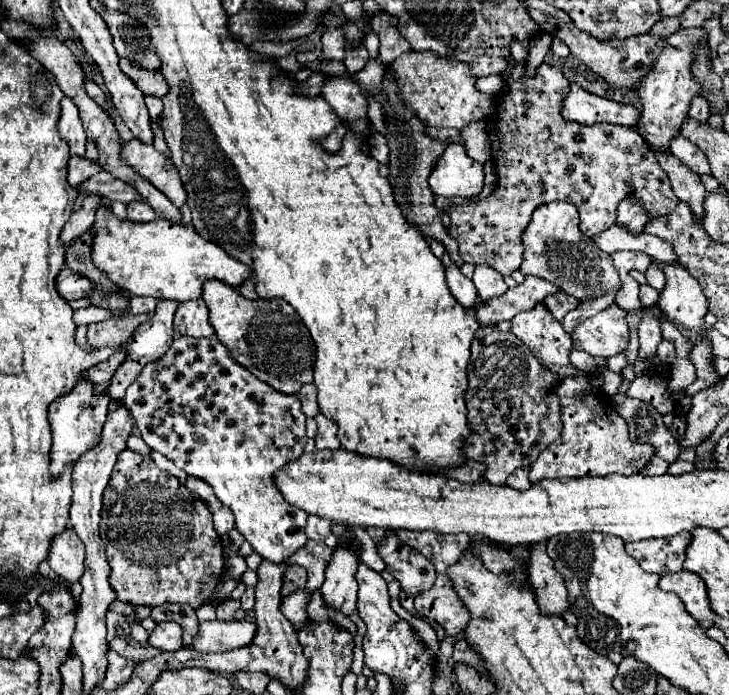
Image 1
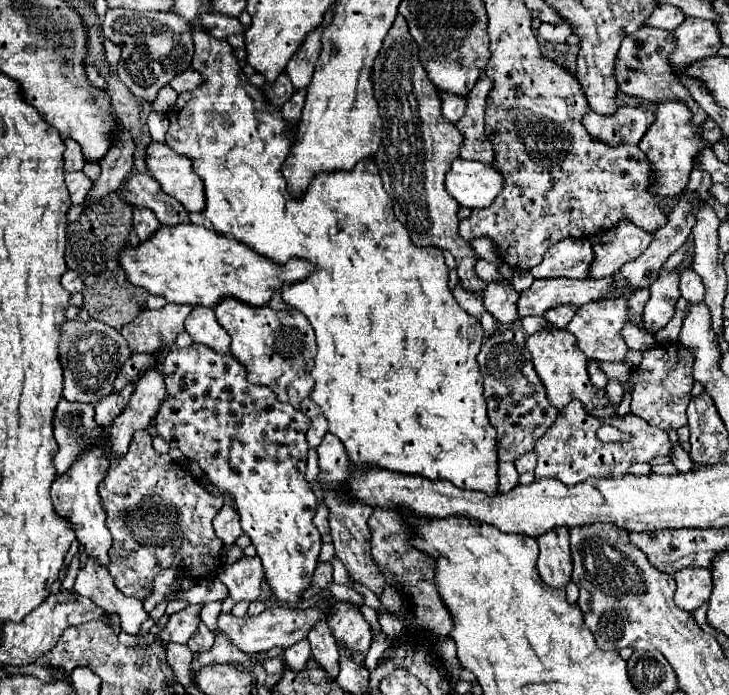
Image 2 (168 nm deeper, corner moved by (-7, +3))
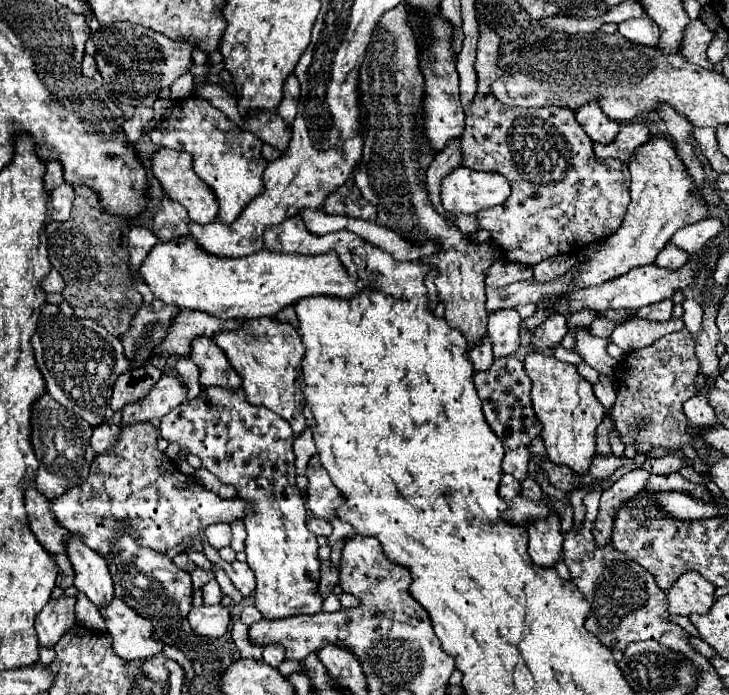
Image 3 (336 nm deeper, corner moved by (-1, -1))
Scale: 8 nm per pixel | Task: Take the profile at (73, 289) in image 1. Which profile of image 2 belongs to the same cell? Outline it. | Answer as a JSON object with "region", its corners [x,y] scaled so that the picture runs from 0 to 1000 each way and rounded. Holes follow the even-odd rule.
{"region":[[[92,388],[92,391],[86,394],[84,409],[86,409],[86,414],[89,414],[95,423],[103,423],[103,420],[114,420],[114,417],[117,417],[114,403],[111,403],[111,400],[106,397],[106,391],[100,391],[100,388]]]}

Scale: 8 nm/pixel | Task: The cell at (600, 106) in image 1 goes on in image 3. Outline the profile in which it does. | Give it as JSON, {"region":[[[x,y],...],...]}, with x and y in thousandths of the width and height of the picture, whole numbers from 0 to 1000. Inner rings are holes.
{"region":[[[855,178],[841,207],[816,207],[819,227],[846,227],[857,236],[868,227],[871,216],[893,201],[890,184],[885,178]]]}

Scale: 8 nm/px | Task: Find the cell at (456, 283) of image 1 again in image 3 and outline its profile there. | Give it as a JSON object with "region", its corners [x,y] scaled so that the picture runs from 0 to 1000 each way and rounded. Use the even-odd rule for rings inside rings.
{"region":[[[668,483],[663,486],[663,492],[657,492],[652,501],[646,501],[643,515],[646,515],[652,535],[665,535],[665,529],[674,529],[676,506],[674,506],[674,492]]]}

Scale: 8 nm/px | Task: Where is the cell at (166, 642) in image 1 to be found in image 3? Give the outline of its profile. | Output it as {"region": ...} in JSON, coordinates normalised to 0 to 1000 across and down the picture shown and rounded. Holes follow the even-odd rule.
{"region":[[[276,872],[276,875],[262,875],[257,886],[262,904],[273,915],[284,918],[303,918],[311,912],[314,898],[317,898],[317,878],[309,872]]]}

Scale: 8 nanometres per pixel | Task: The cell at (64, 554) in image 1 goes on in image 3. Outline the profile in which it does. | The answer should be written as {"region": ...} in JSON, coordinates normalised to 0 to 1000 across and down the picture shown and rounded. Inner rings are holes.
{"region":[[[158,860],[139,875],[147,909],[155,918],[155,938],[169,950],[204,950],[224,935],[224,924],[210,921],[210,901],[202,889],[182,881],[169,863]]]}

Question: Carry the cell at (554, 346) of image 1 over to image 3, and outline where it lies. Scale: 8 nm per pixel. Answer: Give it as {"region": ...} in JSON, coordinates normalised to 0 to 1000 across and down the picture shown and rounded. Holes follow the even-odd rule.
{"region":[[[726,506],[720,515],[720,535],[731,550],[728,584],[745,613],[742,630],[750,659],[764,671],[783,673],[791,685],[808,679],[816,653],[816,616],[830,601],[830,587],[813,567],[811,553],[791,538],[786,524],[767,521],[742,506]]]}

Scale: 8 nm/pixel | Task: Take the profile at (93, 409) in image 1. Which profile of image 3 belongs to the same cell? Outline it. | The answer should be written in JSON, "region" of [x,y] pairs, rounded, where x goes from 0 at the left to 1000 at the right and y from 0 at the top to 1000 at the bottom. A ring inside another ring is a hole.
{"region":[[[103,771],[92,783],[92,797],[103,817],[103,846],[108,846],[133,875],[147,872],[155,863],[155,835],[147,809]]]}

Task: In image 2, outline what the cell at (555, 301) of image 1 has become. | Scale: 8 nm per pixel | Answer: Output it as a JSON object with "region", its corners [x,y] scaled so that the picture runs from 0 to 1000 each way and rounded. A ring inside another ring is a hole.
{"region":[[[772,437],[770,443],[756,443],[753,449],[748,449],[748,460],[753,466],[759,466],[761,472],[778,472],[781,460],[791,452],[791,443],[786,443],[786,437]]]}

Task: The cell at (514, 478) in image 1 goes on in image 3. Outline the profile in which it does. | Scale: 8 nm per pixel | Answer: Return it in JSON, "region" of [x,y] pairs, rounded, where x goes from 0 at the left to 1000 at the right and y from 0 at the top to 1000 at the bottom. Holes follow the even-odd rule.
{"region":[[[712,642],[706,647],[695,645],[690,656],[690,679],[706,685],[709,691],[717,691],[723,685],[723,662],[726,662],[723,642]]]}

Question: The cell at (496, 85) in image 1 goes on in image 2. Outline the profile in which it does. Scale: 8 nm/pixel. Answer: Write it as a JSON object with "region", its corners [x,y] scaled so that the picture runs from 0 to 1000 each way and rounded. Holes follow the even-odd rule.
{"region":[[[663,106],[641,138],[641,164],[627,176],[627,184],[635,193],[632,227],[638,230],[676,233],[676,210],[665,196],[665,150],[671,129],[676,129],[676,118]]]}

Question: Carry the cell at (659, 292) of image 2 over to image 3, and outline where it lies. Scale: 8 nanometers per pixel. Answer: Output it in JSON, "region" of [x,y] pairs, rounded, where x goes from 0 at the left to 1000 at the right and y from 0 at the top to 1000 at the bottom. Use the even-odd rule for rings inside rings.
{"region":[[[915,348],[912,357],[909,357],[909,363],[904,363],[898,380],[907,383],[907,386],[931,386],[931,383],[937,383],[942,374],[945,374],[945,365],[942,365],[942,363],[937,363],[931,354]]]}

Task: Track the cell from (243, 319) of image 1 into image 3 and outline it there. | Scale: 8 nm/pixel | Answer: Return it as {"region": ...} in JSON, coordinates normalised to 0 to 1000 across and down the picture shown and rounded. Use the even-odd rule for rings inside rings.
{"region":[[[353,458],[333,466],[333,472],[322,478],[303,478],[295,483],[295,495],[309,506],[311,518],[322,529],[322,535],[333,547],[333,561],[342,581],[364,584],[394,604],[402,616],[405,630],[421,616],[416,584],[421,581],[416,570],[416,512],[418,501],[399,466],[374,460],[374,458]]]}

